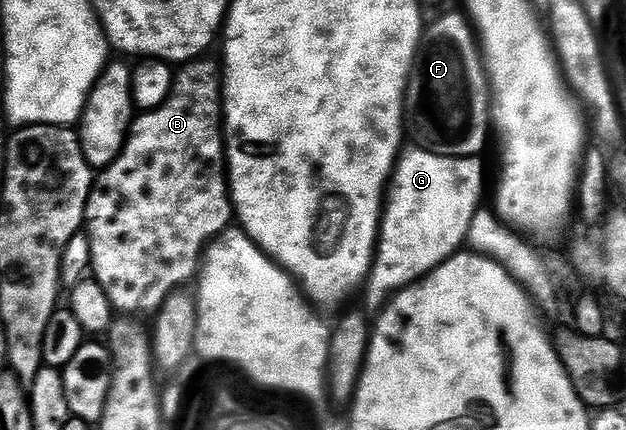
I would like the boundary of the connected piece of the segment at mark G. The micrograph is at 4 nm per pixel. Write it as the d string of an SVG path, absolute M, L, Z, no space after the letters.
M413 149L401 151L388 183L388 197L381 212L374 263L364 283L366 302L373 308L381 307L387 296L393 295L411 280L435 270L455 253L461 247L458 245L467 241L473 214L480 209L478 201L482 198L482 166L477 157L453 158L447 154L433 154L431 150Z

